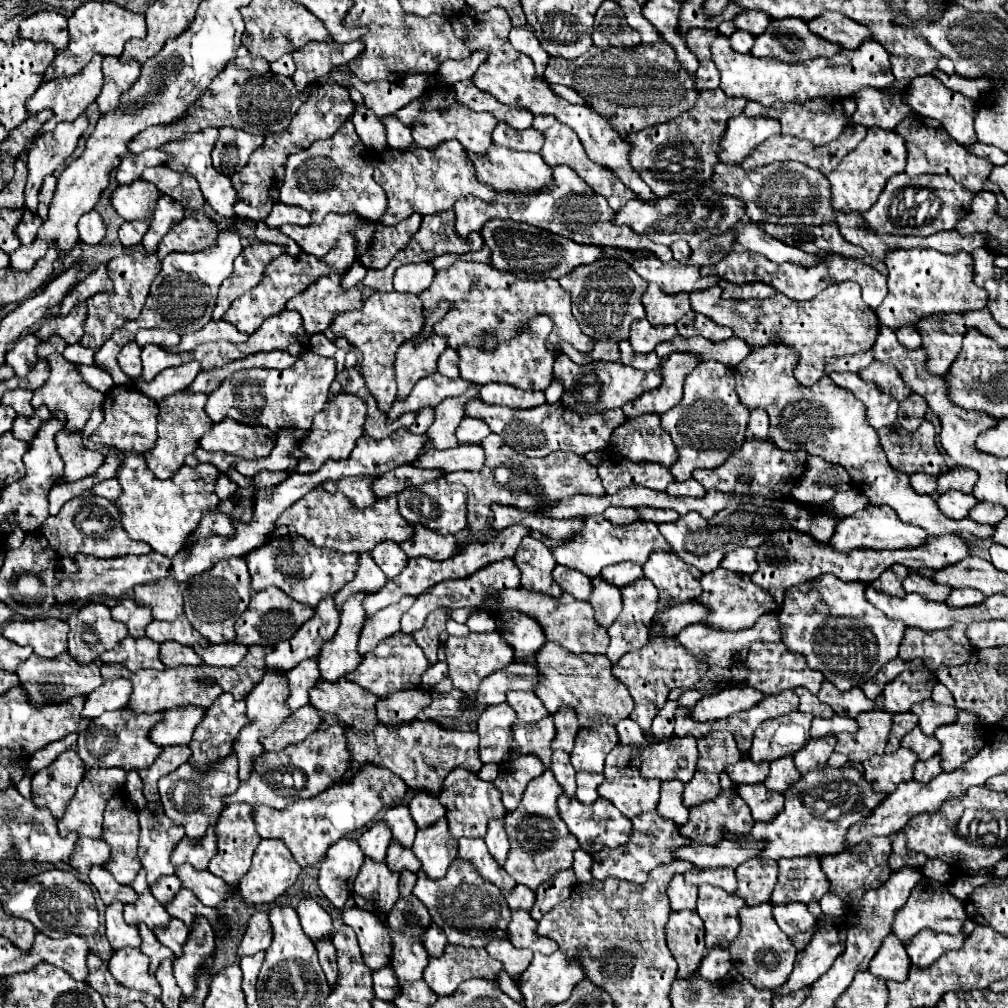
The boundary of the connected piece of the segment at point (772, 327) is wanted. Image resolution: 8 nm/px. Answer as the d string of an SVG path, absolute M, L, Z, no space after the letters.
M840 282L840 284L830 284L828 286L828 296L816 296L804 304L798 304L794 300L788 300L784 296L770 296L770 298L750 298L750 300L722 300L720 298L720 286L712 286L712 288L704 288L704 290L696 290L690 292L690 304L694 312L700 312L708 318L712 318L716 324L722 326L730 326L734 330L734 334L742 340L746 340L750 346L760 348L766 346L768 338L772 334L782 336L782 342L788 346L794 346L800 352L800 364L796 368L796 378L800 384L804 386L814 386L822 376L824 376L824 368L826 368L826 360L832 356L852 356L856 352L864 352L870 350L876 336L878 336L878 316L872 308L868 308L862 300L860 294L860 286L856 282Z

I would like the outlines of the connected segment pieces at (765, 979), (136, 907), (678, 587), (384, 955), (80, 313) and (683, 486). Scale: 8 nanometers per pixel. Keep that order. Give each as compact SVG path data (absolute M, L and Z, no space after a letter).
M772 904L744 906L738 912L738 916L740 916L740 934L736 936L736 940L732 940L728 948L734 968L756 988L766 988L766 990L780 988L792 972L796 960L796 948L772 918Z
M144 868L138 872L136 880L130 884L134 890L140 890L136 904L126 904L124 906L124 920L128 924L140 924L146 922L148 928L158 928L158 926L166 926L170 916L164 910L164 906L152 896L148 882L144 880Z
M652 552L644 564L644 576L658 588L660 604L666 608L700 596L702 572L682 562L674 552Z
M354 906L342 912L342 922L356 932L362 950L362 960L364 964L368 964L368 968L378 970L390 964L392 944L390 944L388 928L380 924L380 920L374 914Z
M86 302L76 304L68 316L54 316L50 320L52 334L62 336L68 344L74 344L82 338L82 326L86 320Z
M690 478L690 480L684 480L684 482L672 482L672 484L668 484L666 492L670 496L694 496L694 498L698 498L706 490L702 488L702 484L698 484L694 478Z

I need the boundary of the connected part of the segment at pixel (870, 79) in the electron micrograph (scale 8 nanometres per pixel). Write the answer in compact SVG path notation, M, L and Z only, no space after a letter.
M718 36L712 42L712 60L716 62L722 84L720 88L726 96L732 98L746 98L760 102L764 106L772 106L774 102L808 102L812 98L846 98L862 88L886 88L894 82L888 52L876 40L866 40L856 50L840 50L834 58L816 58L808 62L786 64L772 58L756 58L752 54L740 54L732 50L726 36Z

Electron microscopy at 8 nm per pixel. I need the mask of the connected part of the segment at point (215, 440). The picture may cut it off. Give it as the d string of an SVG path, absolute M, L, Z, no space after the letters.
M222 420L220 424L214 424L200 440L204 450L222 450L226 454L248 460L270 456L274 444L276 434L268 432L268 428L244 426L236 424L236 420Z

